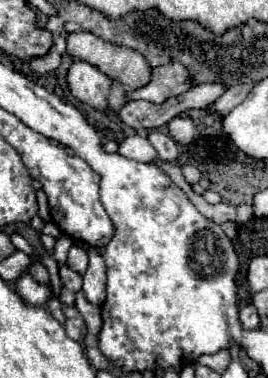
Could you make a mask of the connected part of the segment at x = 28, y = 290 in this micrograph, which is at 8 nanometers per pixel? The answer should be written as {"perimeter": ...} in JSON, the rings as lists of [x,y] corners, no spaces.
{"perimeter":[[[25,272],[17,278],[17,294],[21,296],[21,300],[25,304],[41,306],[41,308],[47,308],[47,302],[51,298],[57,298],[57,294],[53,292],[53,288],[49,284],[35,282],[29,272]]]}

